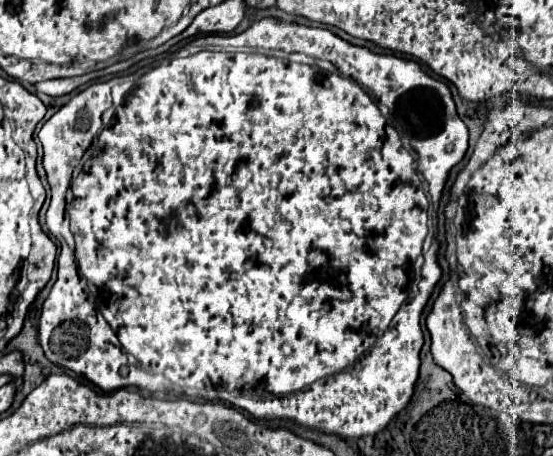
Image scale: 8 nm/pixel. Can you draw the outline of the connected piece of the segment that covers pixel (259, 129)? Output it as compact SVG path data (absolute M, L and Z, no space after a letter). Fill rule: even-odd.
M265 17L265 19L257 21L257 23L253 23L247 31L243 31L241 34L226 36L222 34L208 34L180 48L171 54L171 58L167 57L163 59L158 66L152 67L147 73L143 73L143 75L137 79L135 87L125 95L123 103L115 109L115 113L113 113L109 125L105 125L105 127L101 129L101 115L103 115L105 109L111 107L111 87L117 85L119 82L123 83L122 77L113 77L111 81L93 83L93 85L89 85L87 89L79 91L79 93L77 93L69 103L65 103L53 117L49 117L49 119L43 123L41 131L39 131L39 141L41 141L41 145L43 145L43 167L45 167L45 171L47 171L47 181L49 181L49 185L51 185L51 205L49 205L49 209L47 209L47 227L49 227L49 231L59 239L59 243L62 243L62 248L69 248L71 250L70 254L73 253L73 255L70 255L60 252L57 260L57 279L55 285L53 285L53 289L51 289L49 293L49 297L47 297L45 303L43 303L43 311L41 311L39 319L39 342L41 347L43 347L43 351L45 351L45 355L47 355L47 359L49 359L51 363L55 363L55 365L61 365L61 367L65 367L65 369L77 373L77 375L83 375L87 381L91 381L95 387L99 387L99 389L105 391L105 393L117 391L117 389L121 389L121 387L137 387L137 389L147 391L147 393L151 393L151 395L167 395L167 393L171 393L171 395L183 395L183 393L179 393L179 387L181 387L181 389L185 389L185 395L197 393L197 397L201 397L201 399L205 399L205 401L225 401L225 403L229 403L229 405L235 405L235 407L247 411L247 413L253 415L255 419L291 419L291 421L295 421L295 423L299 423L301 427L307 427L307 429L311 429L311 431L321 431L321 433L327 433L327 435L339 435L339 437L347 437L347 439L359 439L359 437L365 437L365 435L377 435L377 433L381 433L381 431L399 415L399 411L403 411L403 409L407 407L407 403L411 401L411 395L413 395L413 389L415 389L415 381L419 379L419 365L421 365L421 361L419 361L419 351L421 351L421 347L423 347L421 313L423 313L423 309L425 309L425 305L427 305L427 301L429 301L429 297L431 297L435 285L439 283L439 279L441 279L441 275L443 275L443 269L441 269L441 265L439 265L439 261L437 261L437 251L439 251L440 243L437 239L434 239L433 245L423 253L425 265L423 265L423 279L421 279L421 283L419 283L419 285L421 285L421 287L419 287L419 295L415 295L413 299L407 299L407 295L409 295L409 283L411 283L411 279L409 279L411 263L417 261L417 257L421 255L421 251L423 251L423 241L425 241L427 231L429 231L429 229L427 229L427 207L429 207L429 201L427 201L427 195L425 195L425 191L423 191L423 181L421 181L419 173L429 181L429 193L431 193L431 197L433 197L432 202L439 203L443 193L443 187L445 187L447 177L449 177L449 171L463 159L463 155L465 155L465 151L467 151L469 131L467 131L465 123L459 119L459 115L457 115L457 111L455 111L455 101L453 101L453 97L451 97L449 87L447 87L445 83L441 83L441 81L429 77L427 73L423 73L421 67L419 67L415 61L411 61L411 59L403 59L403 57L395 57L395 55L377 55L377 53L369 51L367 47L351 45L349 41L341 39L339 35L335 35L335 33L331 33L331 31L327 31L327 29L305 27L305 25L299 25L299 23L295 23L295 21L281 21L281 19L275 19L275 17ZM204 41L215 42L215 47L202 47ZM317 59L327 59L327 61L335 63L335 65L339 67L339 71L327 73L327 71L319 69L316 65ZM355 81L361 83L363 87L367 87L373 95L381 95L381 103L391 109L391 115L395 117L395 121L397 121L397 123L403 121L401 125L407 129L407 133L409 133L409 137L411 137L411 145L413 145L413 149L419 153L419 159L417 159L417 161L411 157L411 153L409 153L407 149L403 149L401 137L399 137L399 133L395 131L395 127L391 127L389 123L385 123L385 117L381 115L381 111L379 111L377 103L373 101L373 97L371 97L367 91L363 91L363 87L357 85ZM81 157L83 157L83 169L81 169L81 173L73 179L73 187L71 187L71 189L73 189L73 201L69 203L69 209L67 209L67 211L69 211L69 219L71 219L71 231L68 230L66 226L62 226L61 233L61 225L63 225L63 221L65 221L65 208L67 205L65 195L67 195L67 189L69 189L69 183L71 183L73 167L79 163ZM89 293L91 293L91 297L97 299L99 311L101 311L101 315L103 315L103 319L105 319L103 325L107 325L111 331L109 331L109 329L97 331L97 327L93 327L99 313L97 313L95 301L87 301L87 299L91 299ZM377 339L381 339L381 343L379 343L379 347L373 347Z

